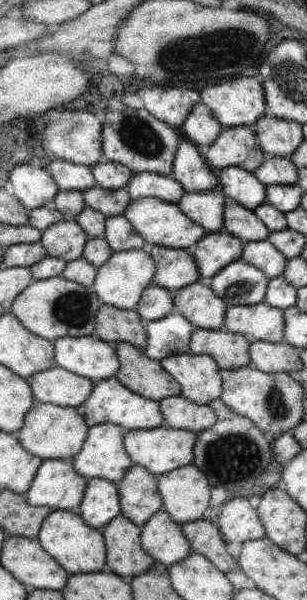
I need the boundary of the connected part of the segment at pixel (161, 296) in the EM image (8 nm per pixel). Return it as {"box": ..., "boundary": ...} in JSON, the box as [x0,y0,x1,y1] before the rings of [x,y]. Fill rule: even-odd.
{"box":[135,284,173,322],"boundary":[[[150,284],[136,303],[135,311],[144,322],[157,321],[173,312],[171,292],[168,289]]]}

